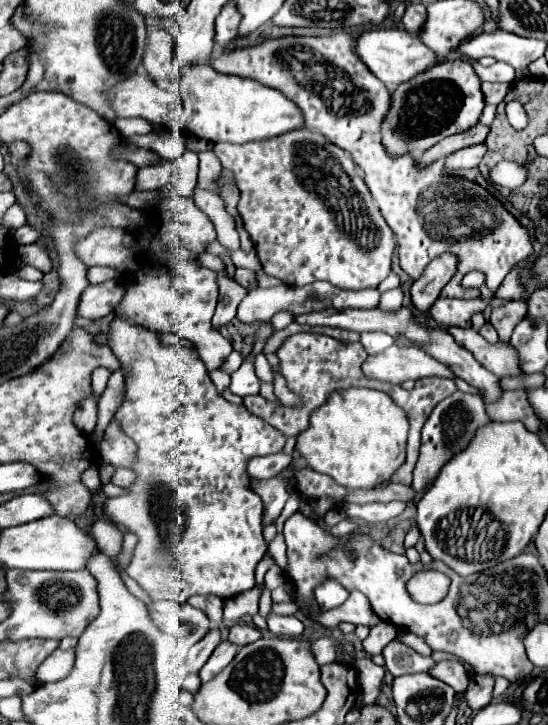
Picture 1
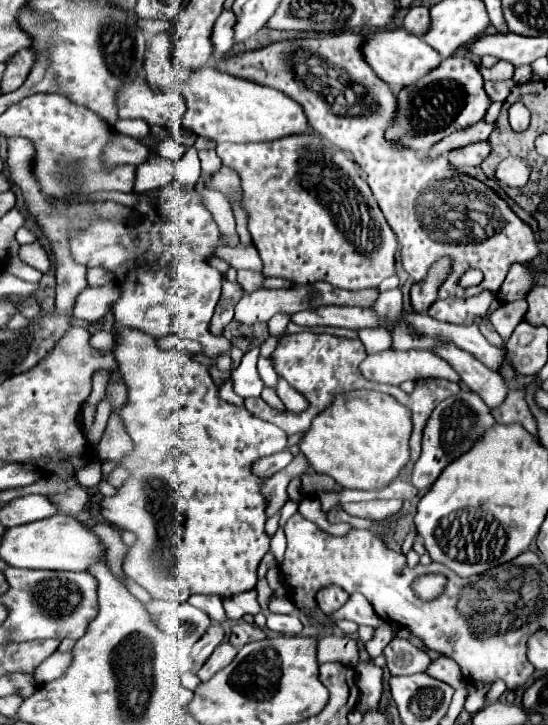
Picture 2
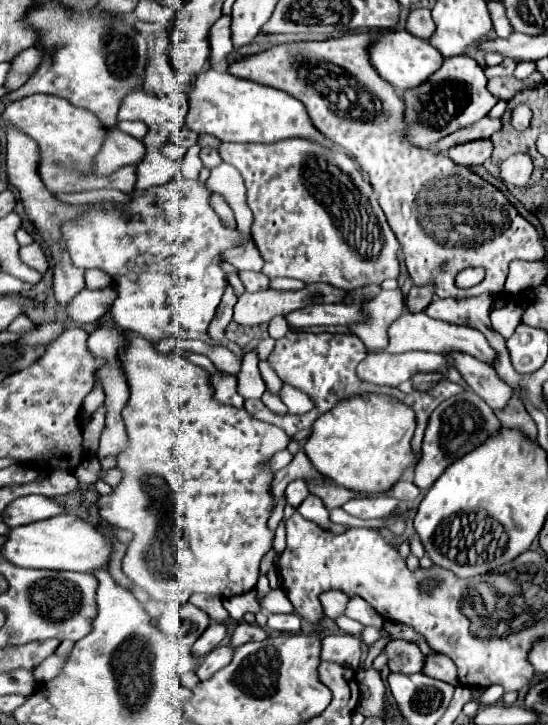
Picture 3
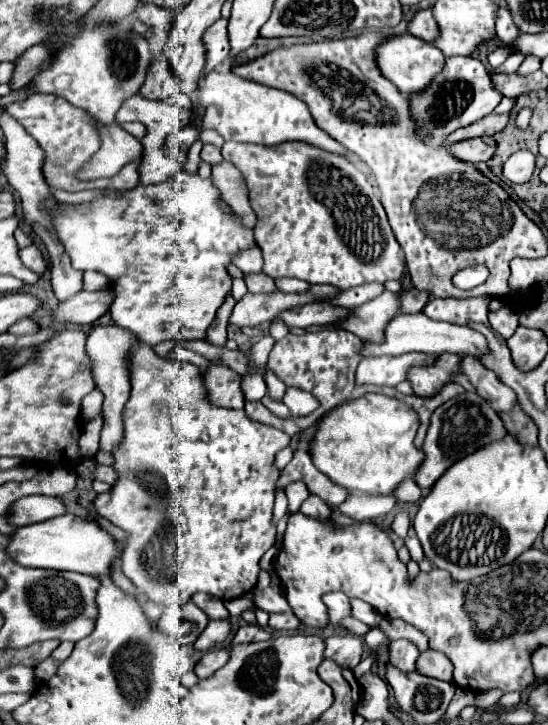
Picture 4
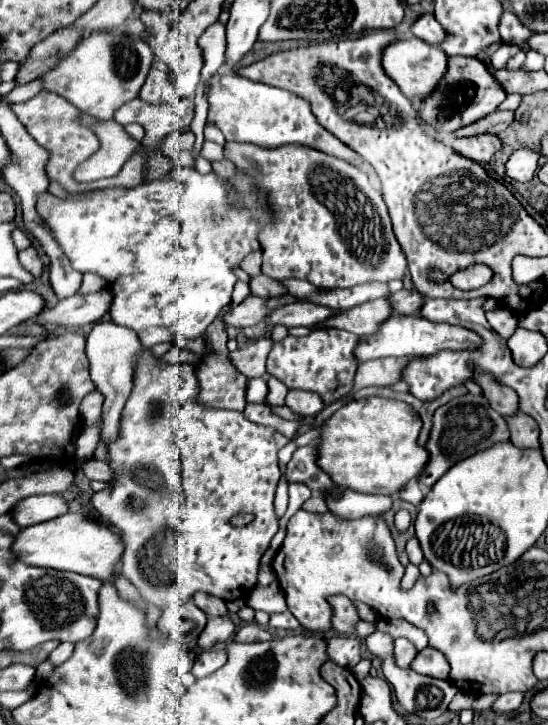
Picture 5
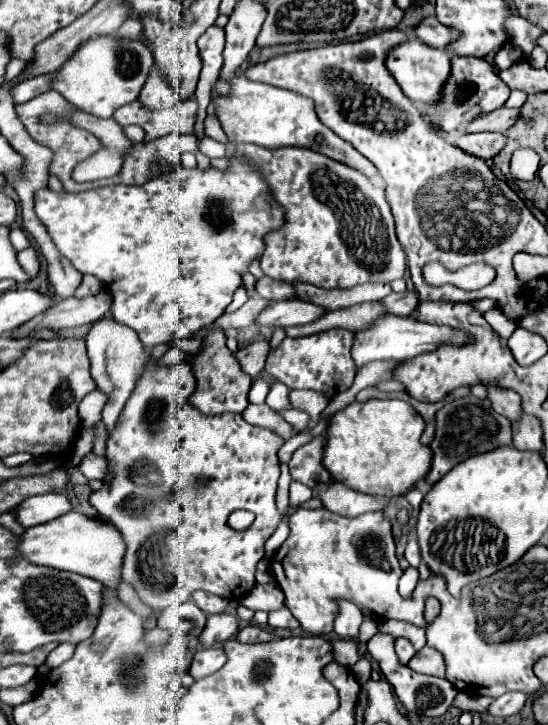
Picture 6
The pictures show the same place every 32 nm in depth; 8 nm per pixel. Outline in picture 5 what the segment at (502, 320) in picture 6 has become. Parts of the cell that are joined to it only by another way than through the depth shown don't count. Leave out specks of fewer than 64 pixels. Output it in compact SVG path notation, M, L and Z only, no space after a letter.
M498 308L492 312L486 312L486 318L490 322L490 326L502 336L502 338L510 338L512 332L518 328L518 316L514 312L508 312L508 308Z

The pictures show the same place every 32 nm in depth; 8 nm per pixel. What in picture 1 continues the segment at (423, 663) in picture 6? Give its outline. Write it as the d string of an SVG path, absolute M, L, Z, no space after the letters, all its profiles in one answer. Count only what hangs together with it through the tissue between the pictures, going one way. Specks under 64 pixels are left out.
M438 662L430 674L446 684L450 684L456 692L464 692L468 688L468 682L470 682L470 676L468 672L464 670L464 666L460 666L458 662Z

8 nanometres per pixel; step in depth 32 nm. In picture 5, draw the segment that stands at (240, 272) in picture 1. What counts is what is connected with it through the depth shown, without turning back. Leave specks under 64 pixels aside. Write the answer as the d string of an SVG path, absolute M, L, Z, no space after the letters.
M260 274L260 276L252 276L250 278L250 292L256 296L280 296L286 294L286 290L272 278Z

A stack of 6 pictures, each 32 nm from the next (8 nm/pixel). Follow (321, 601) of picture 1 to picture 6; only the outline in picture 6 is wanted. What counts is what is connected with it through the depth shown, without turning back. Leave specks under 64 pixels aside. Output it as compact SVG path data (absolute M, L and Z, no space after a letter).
M338 600L338 616L334 620L334 632L340 638L356 638L358 636L358 626L362 624L364 616L356 608L356 604L348 600Z

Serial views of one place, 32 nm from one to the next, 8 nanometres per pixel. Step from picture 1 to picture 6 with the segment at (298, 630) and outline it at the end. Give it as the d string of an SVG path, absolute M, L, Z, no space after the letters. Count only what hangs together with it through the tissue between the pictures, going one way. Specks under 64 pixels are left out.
M282 608L282 610L276 610L276 612L270 612L268 624L270 624L270 628L286 628L286 630L294 630L294 628L300 626L300 624L296 622L296 618L288 612L288 608Z

